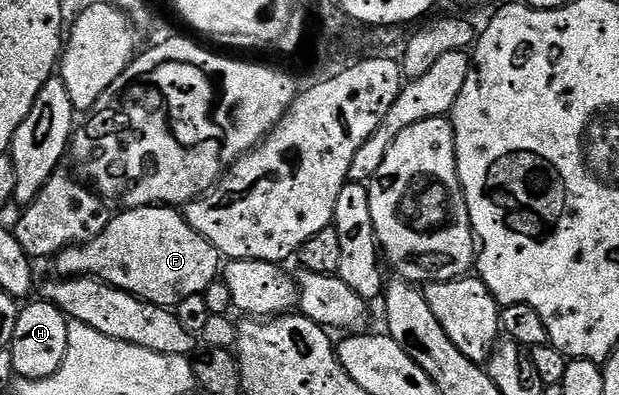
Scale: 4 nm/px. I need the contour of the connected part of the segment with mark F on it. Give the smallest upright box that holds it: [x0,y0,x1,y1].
[54,206,222,306]

